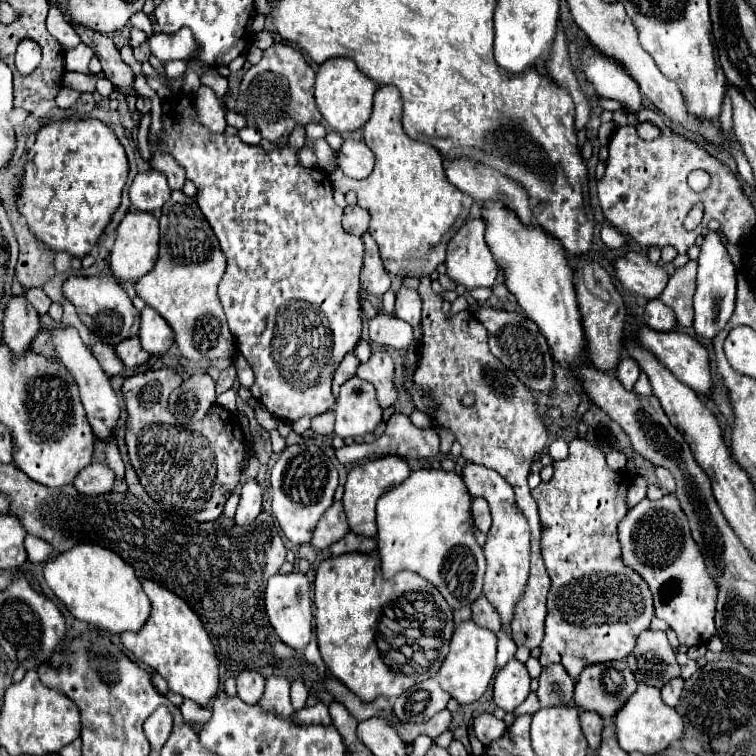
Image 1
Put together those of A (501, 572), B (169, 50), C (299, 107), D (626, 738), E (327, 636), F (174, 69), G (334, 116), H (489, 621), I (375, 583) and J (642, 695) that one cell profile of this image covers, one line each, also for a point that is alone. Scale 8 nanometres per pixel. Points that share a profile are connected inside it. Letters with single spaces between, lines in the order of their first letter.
A
B
C
D J
E I
F
G
H

